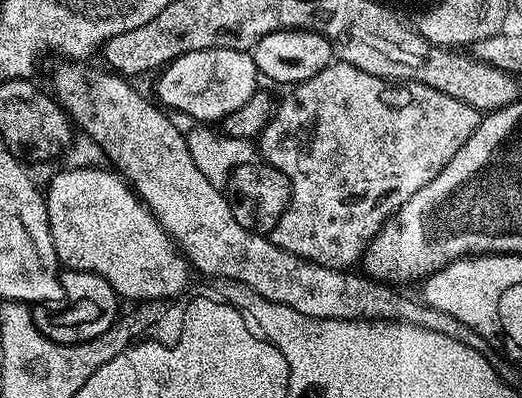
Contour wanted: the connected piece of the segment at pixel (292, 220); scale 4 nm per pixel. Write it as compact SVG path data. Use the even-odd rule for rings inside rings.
M333 60L329 66L322 68L322 72L310 76L310 80L295 83L289 90L292 91L281 102L279 99L275 103L272 118L264 125L264 130L258 139L259 157L268 165L278 168L278 172L282 172L286 176L292 189L292 200L288 203L284 215L278 220L270 237L278 248L282 248L302 260L325 266L331 270L347 271L349 268L355 267L352 266L355 262L357 265L363 259L364 251L368 249L368 243L384 226L384 221L391 214L395 214L398 208L402 208L402 204L406 204L406 200L410 200L410 196L414 196L414 192L418 192L418 188L426 188L426 184L430 184L430 180L434 180L434 176L438 176L438 172L442 172L442 168L446 168L446 164L450 164L450 160L454 160L458 148L462 148L462 144L466 144L466 140L470 140L470 136L474 136L474 128L478 128L482 117L481 111L470 108L470 104L466 104L462 100L454 100L454 96L446 96L421 82L397 82L379 78L370 72L362 72L362 68L358 68L354 64L339 60ZM387 194L388 202L376 202L379 198L386 197Z

